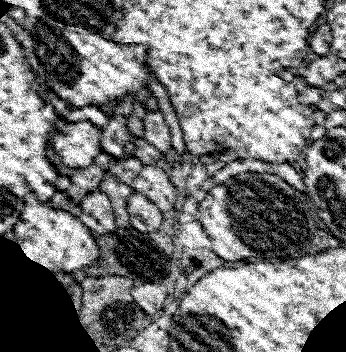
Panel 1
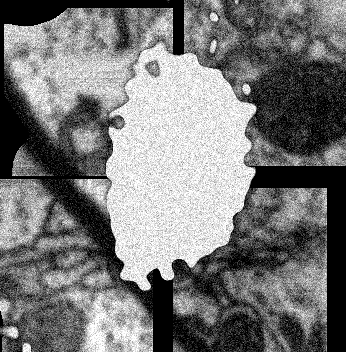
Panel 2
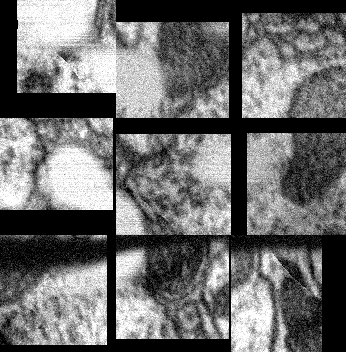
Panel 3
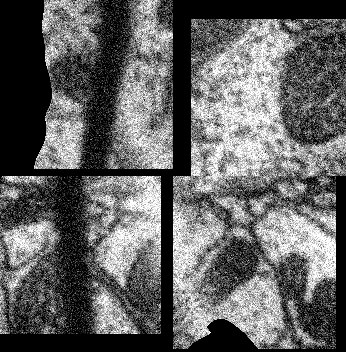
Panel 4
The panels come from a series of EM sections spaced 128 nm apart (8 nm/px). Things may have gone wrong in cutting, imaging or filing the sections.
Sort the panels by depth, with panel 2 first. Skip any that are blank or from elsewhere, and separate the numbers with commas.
2, 4, 3, 1

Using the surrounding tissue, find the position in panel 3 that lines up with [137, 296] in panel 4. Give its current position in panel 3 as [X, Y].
[157, 289]

